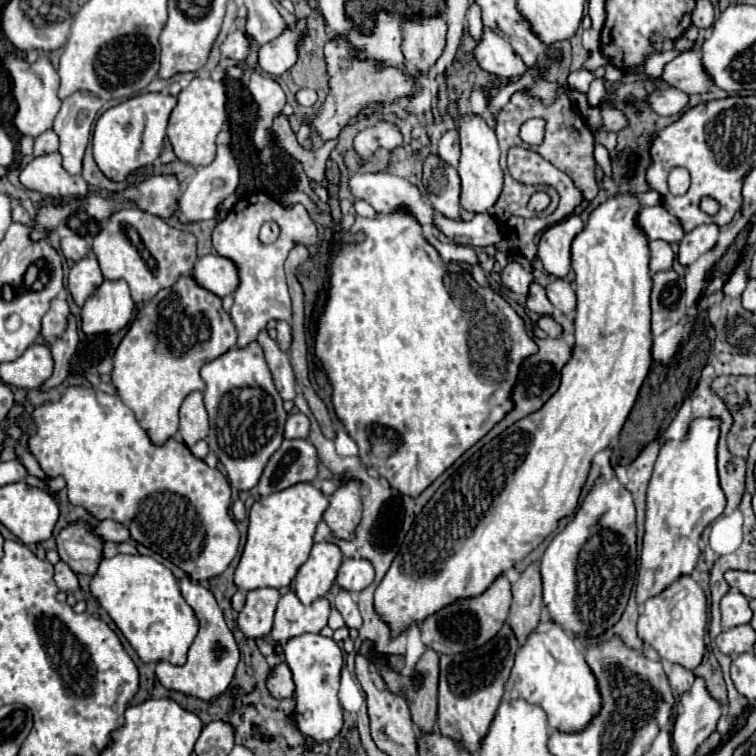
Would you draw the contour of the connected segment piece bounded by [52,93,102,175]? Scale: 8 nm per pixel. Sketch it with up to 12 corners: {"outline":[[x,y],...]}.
{"outline":[[74,93],[62,101],[52,129],[62,165],[82,173],[82,157],[100,97]]}

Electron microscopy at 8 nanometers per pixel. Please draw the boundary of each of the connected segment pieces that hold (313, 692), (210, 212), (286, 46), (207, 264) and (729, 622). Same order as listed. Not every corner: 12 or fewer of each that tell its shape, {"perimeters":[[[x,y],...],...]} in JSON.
{"perimeters":[[[318,633],[290,637],[296,725],[314,741],[342,729],[342,649]],[[226,121],[216,157],[198,167],[180,199],[180,221],[216,217],[232,195],[240,169]],[[306,21],[262,45],[258,67],[280,77],[298,59]],[[220,255],[200,257],[190,275],[218,297],[234,293],[236,265]],[[734,589],[722,597],[722,629],[750,623],[748,599]]]}

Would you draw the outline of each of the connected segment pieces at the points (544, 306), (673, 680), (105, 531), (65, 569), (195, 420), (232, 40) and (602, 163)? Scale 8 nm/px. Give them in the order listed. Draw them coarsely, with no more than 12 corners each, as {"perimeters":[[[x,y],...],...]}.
{"perimeters":[[[530,285],[526,307],[538,315],[552,315],[544,287]],[[672,663],[670,687],[676,695],[690,689],[694,673]],[[100,521],[96,533],[104,541],[124,543],[130,533],[118,521]],[[64,561],[54,565],[54,581],[60,591],[78,589],[76,573]],[[200,391],[180,407],[180,435],[188,447],[208,435]],[[244,31],[228,33],[220,45],[224,57],[246,59],[250,39]],[[600,144],[594,147],[596,163],[611,177],[608,150]]]}

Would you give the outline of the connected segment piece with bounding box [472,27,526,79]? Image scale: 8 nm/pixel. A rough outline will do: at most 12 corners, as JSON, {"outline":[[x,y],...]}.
{"outline":[[490,27],[472,55],[484,71],[516,79],[526,65]]}

